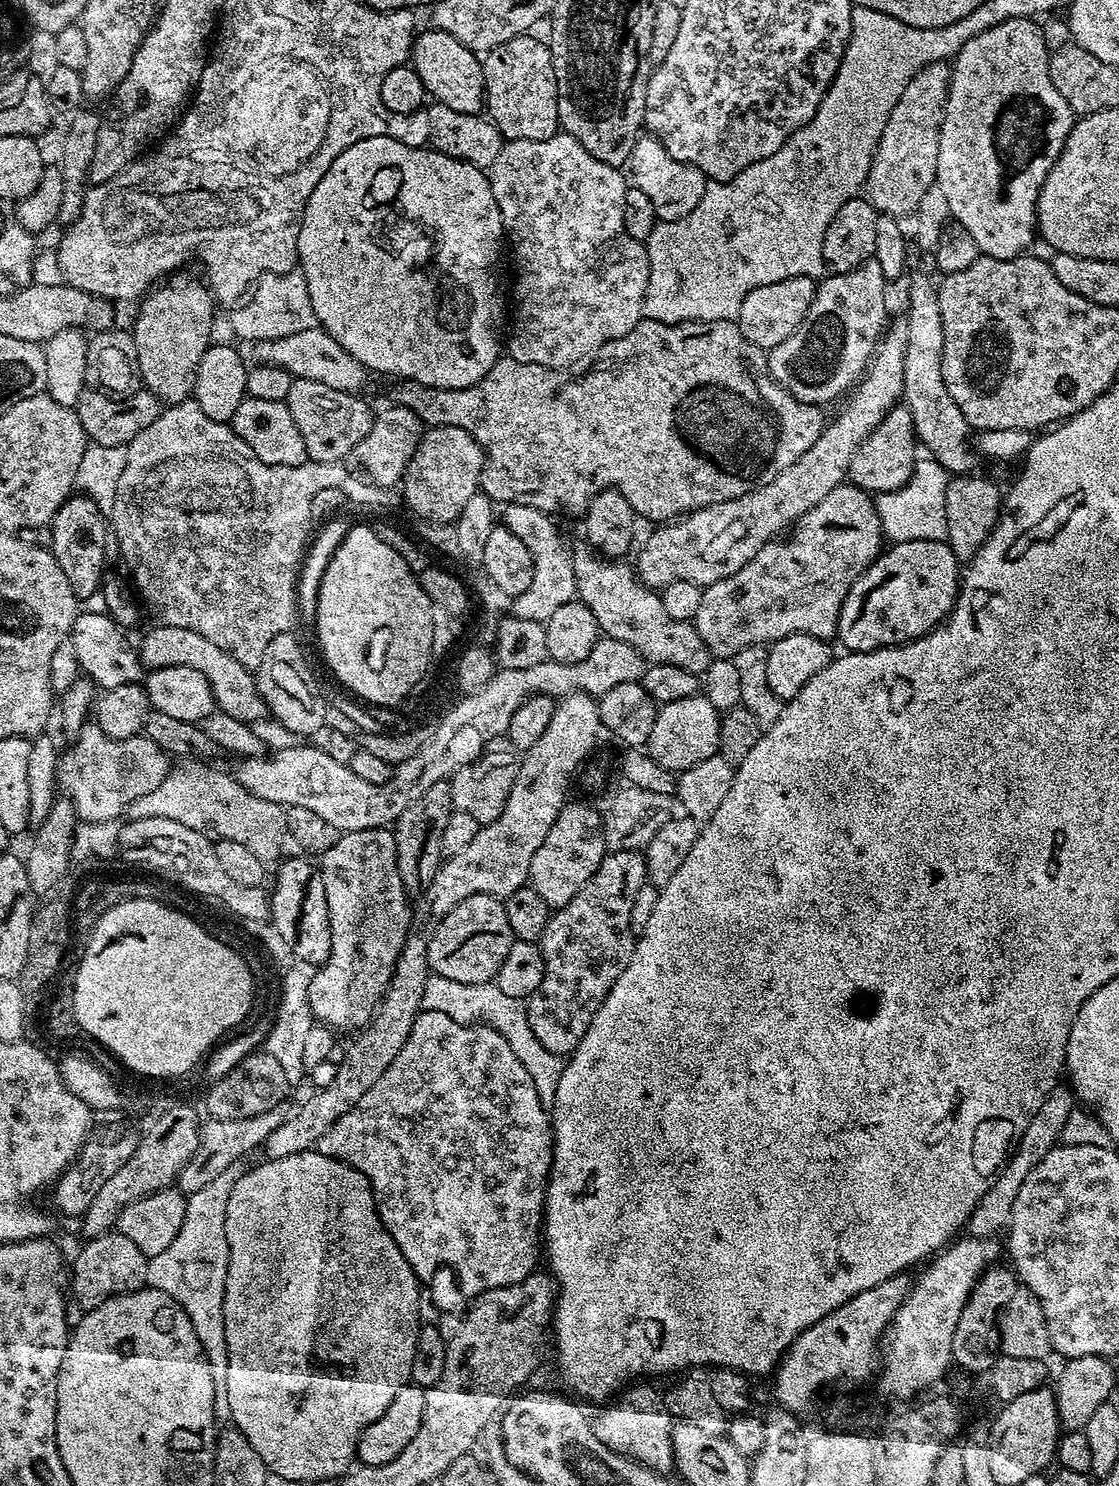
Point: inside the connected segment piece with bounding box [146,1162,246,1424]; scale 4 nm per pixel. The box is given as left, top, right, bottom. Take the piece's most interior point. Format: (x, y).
(192, 1269)

